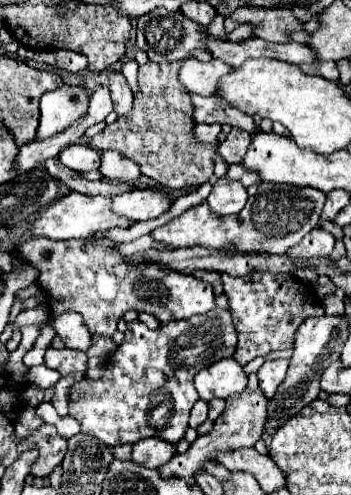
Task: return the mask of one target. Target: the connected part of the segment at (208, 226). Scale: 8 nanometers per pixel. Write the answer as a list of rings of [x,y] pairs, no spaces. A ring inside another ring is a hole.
[[[258,183],[258,193],[248,199],[246,207],[238,215],[214,215],[206,201],[198,207],[184,211],[180,217],[170,223],[154,229],[150,235],[156,241],[180,247],[204,245],[210,249],[242,249],[242,251],[268,251],[268,253],[286,253],[294,247],[306,233],[310,233],[320,219],[320,211],[326,203],[326,193],[314,187],[294,187],[294,185],[274,185]]]

